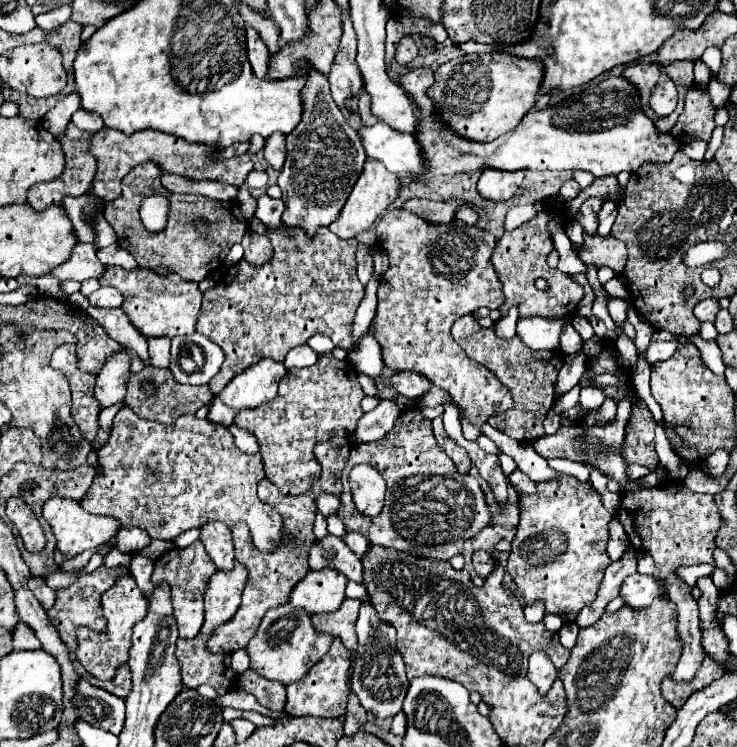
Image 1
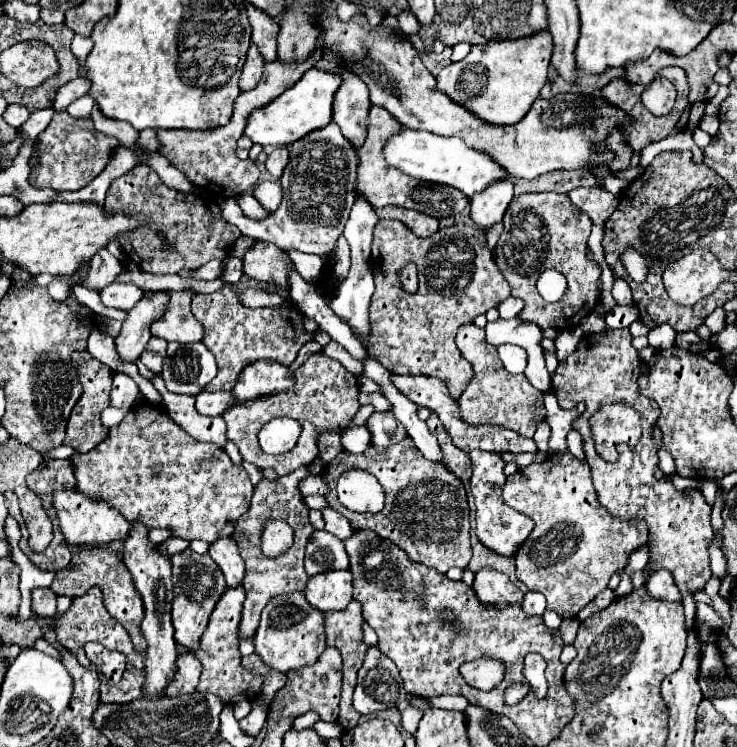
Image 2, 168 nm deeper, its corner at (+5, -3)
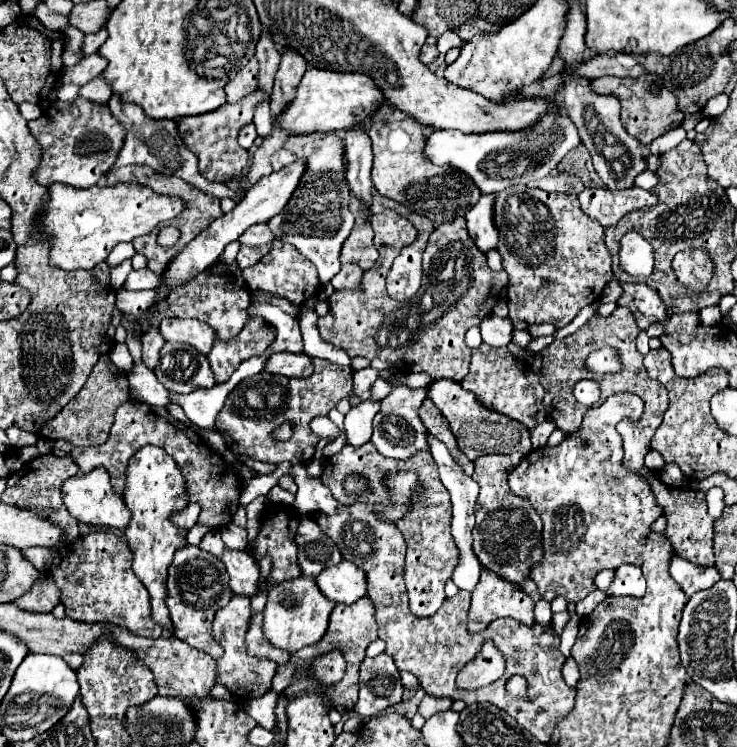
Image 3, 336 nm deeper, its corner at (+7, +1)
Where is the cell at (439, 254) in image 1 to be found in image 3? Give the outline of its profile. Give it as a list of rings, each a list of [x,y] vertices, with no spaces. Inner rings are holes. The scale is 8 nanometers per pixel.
[[[387,210],[381,214],[373,214],[371,226],[375,232],[375,248],[379,252],[379,258],[375,266],[363,274],[363,280],[359,288],[355,290],[341,290],[333,292],[329,298],[331,308],[329,314],[319,318],[319,332],[323,340],[335,344],[337,348],[343,348],[349,356],[365,356],[365,358],[381,358],[383,362],[389,362],[397,366],[401,374],[411,372],[423,372],[431,378],[451,378],[455,382],[461,382],[469,370],[471,350],[465,344],[465,332],[471,326],[477,326],[485,316],[491,314],[493,306],[503,294],[503,288],[507,286],[507,274],[505,270],[495,272],[487,266],[485,254],[475,246],[473,238],[459,230],[457,236],[445,238],[445,252],[455,252],[457,244],[457,268],[473,268],[469,278],[469,286],[465,294],[443,312],[441,318],[431,322],[429,326],[421,326],[423,322],[417,318],[409,318],[405,314],[405,302],[395,302],[387,296],[385,290],[385,276],[397,258],[397,252],[401,252],[403,246],[411,244],[411,224],[401,218],[397,212]]]

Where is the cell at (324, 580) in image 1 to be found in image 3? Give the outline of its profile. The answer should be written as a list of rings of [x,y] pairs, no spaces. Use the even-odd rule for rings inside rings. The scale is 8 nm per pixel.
[[[349,560],[325,568],[315,578],[315,582],[319,590],[325,594],[325,598],[333,602],[353,604],[355,600],[365,596],[365,574]]]

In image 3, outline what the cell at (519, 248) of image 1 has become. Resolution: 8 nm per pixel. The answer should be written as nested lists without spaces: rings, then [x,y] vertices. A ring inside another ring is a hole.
[[[511,186],[509,190],[499,192],[495,198],[495,226],[499,230],[497,250],[503,256],[503,268],[509,274],[507,306],[511,320],[523,320],[529,324],[549,322],[555,328],[563,328],[577,316],[583,306],[601,300],[603,288],[613,280],[609,250],[603,242],[603,226],[583,214],[577,196],[573,194]],[[543,278],[549,280],[545,292],[541,292]]]

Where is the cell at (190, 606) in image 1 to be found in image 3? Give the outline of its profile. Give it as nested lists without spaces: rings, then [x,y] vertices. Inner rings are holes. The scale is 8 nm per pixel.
[[[183,546],[175,552],[175,562],[169,566],[167,578],[167,608],[171,612],[173,634],[175,638],[187,642],[191,648],[203,650],[211,654],[215,660],[223,654],[221,646],[211,636],[213,614],[225,606],[231,598],[229,576],[225,574],[225,566],[221,558],[203,552],[199,546]]]

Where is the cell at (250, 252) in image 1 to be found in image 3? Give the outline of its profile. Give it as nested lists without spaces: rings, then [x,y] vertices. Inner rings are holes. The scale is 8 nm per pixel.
[[[273,240],[271,250],[257,264],[243,270],[243,280],[251,290],[271,292],[275,296],[291,300],[297,306],[303,304],[319,288],[315,266],[305,256],[301,256],[295,246],[289,246],[287,242],[281,242],[281,240]]]

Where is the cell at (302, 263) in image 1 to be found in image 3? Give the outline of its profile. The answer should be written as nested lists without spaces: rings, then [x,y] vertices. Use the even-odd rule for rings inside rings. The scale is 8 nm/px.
[[[249,316],[249,322],[237,334],[237,338],[231,340],[217,338],[211,352],[207,354],[213,366],[215,384],[227,382],[243,360],[263,354],[273,344],[275,334],[277,330],[265,318]]]

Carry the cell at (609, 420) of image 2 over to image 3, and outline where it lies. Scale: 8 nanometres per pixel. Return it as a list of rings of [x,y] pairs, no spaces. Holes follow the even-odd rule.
[[[617,392],[609,396],[603,404],[593,406],[585,412],[579,432],[569,434],[559,446],[533,450],[509,474],[511,492],[531,502],[531,506],[539,512],[543,520],[543,544],[541,544],[543,560],[531,568],[531,580],[535,582],[541,598],[545,598],[547,602],[551,602],[557,596],[563,596],[567,602],[577,604],[595,588],[593,578],[597,572],[605,568],[615,570],[625,562],[635,566],[641,566],[643,562],[645,540],[651,524],[661,516],[661,506],[655,502],[649,484],[645,484],[643,478],[629,474],[621,466],[623,446],[621,446],[621,434],[615,430],[615,426],[623,418],[637,422],[641,418],[641,412],[643,412],[643,402],[641,398],[637,398],[637,394]]]

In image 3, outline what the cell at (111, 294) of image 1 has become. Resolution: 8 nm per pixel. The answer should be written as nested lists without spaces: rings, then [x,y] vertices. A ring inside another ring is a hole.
[[[149,268],[133,270],[133,272],[129,272],[123,288],[125,290],[149,290],[149,288],[157,286],[157,278],[161,278],[161,276],[153,274]]]

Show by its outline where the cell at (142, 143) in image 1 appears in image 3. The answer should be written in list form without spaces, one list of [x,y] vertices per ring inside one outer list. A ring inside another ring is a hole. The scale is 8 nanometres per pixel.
[[[261,88],[253,90],[245,98],[233,104],[221,106],[221,110],[213,110],[209,114],[201,116],[189,116],[189,118],[177,118],[179,136],[187,150],[191,150],[199,160],[199,172],[203,178],[213,182],[229,182],[231,178],[243,176],[243,170],[249,164],[249,154],[237,144],[237,134],[243,126],[253,122],[253,110],[263,100],[271,100],[271,94],[263,92]]]

